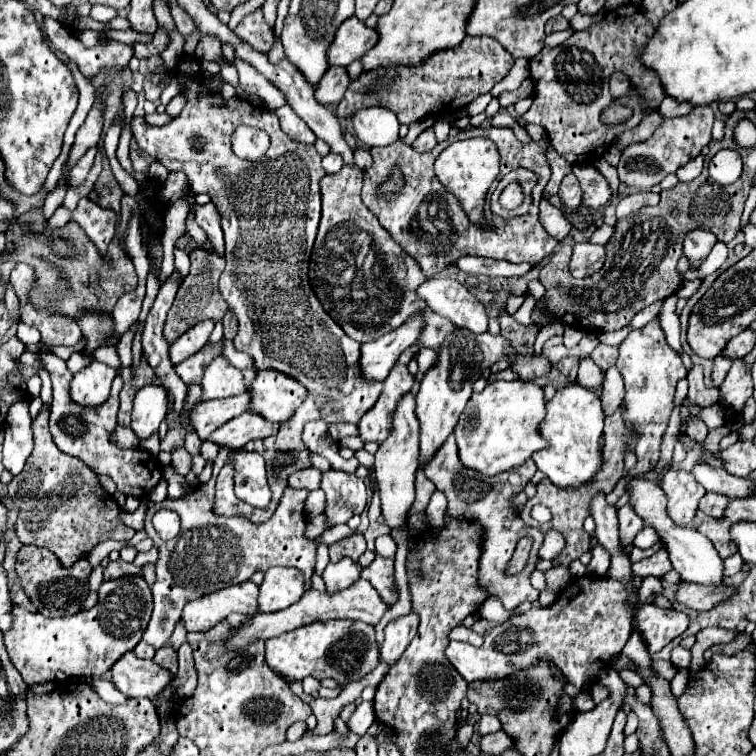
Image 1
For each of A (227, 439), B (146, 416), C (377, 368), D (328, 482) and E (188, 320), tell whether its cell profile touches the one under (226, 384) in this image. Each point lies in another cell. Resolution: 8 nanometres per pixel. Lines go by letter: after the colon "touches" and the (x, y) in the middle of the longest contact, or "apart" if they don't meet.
A: apart
B: apart
C: apart
D: apart
E: apart

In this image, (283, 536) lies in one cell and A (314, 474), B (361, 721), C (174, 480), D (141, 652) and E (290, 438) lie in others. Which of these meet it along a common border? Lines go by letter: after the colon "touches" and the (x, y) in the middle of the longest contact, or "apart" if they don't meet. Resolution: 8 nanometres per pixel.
A: touches (299, 488)
B: apart
C: touches (179, 497)
D: touches (148, 643)
E: touches (241, 514)

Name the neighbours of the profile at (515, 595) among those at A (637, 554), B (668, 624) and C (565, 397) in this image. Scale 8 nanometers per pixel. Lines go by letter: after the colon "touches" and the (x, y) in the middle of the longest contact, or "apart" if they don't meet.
A: apart
B: apart
C: touches (534, 463)

